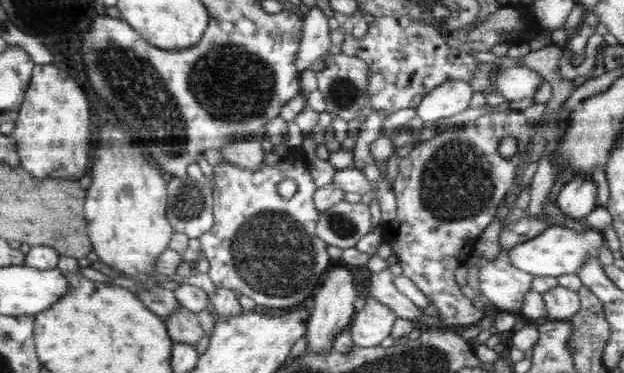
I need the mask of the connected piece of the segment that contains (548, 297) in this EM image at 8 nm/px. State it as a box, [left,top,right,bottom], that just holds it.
[542,287,580,320]

